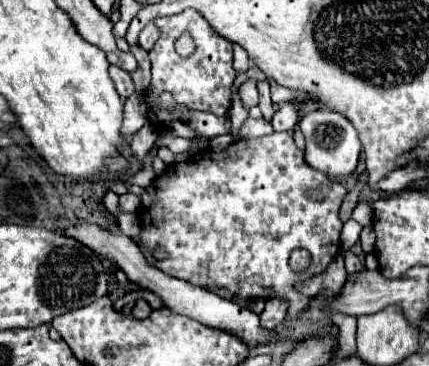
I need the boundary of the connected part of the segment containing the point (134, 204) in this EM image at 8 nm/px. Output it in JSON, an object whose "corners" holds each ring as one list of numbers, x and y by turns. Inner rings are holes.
{"corners":[[130,192,120,195,119,208,123,212,136,213,140,210,140,198]]}

